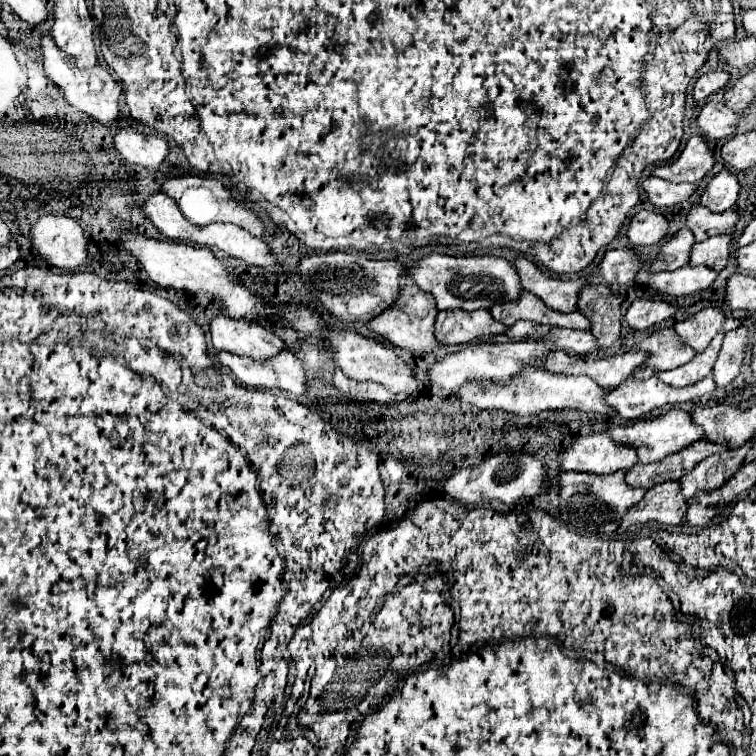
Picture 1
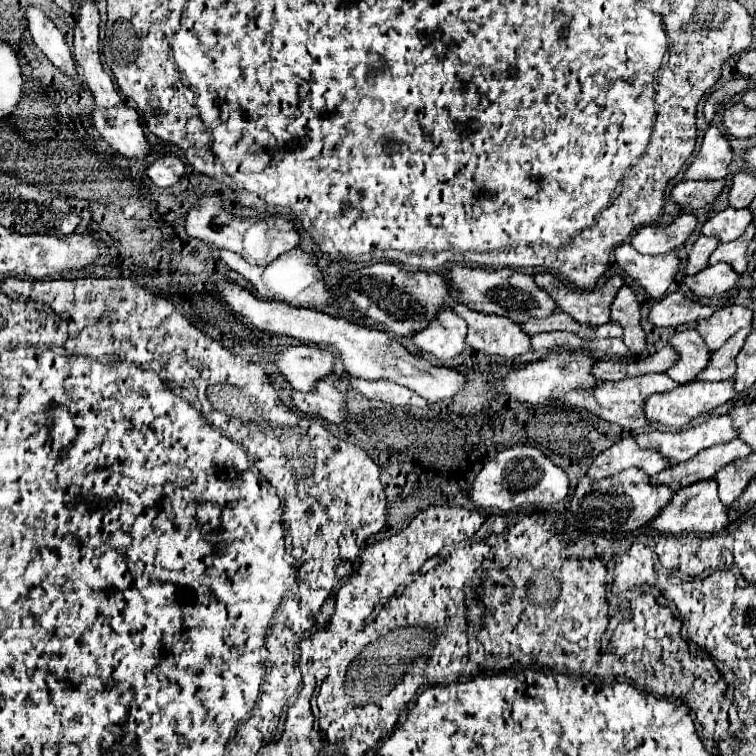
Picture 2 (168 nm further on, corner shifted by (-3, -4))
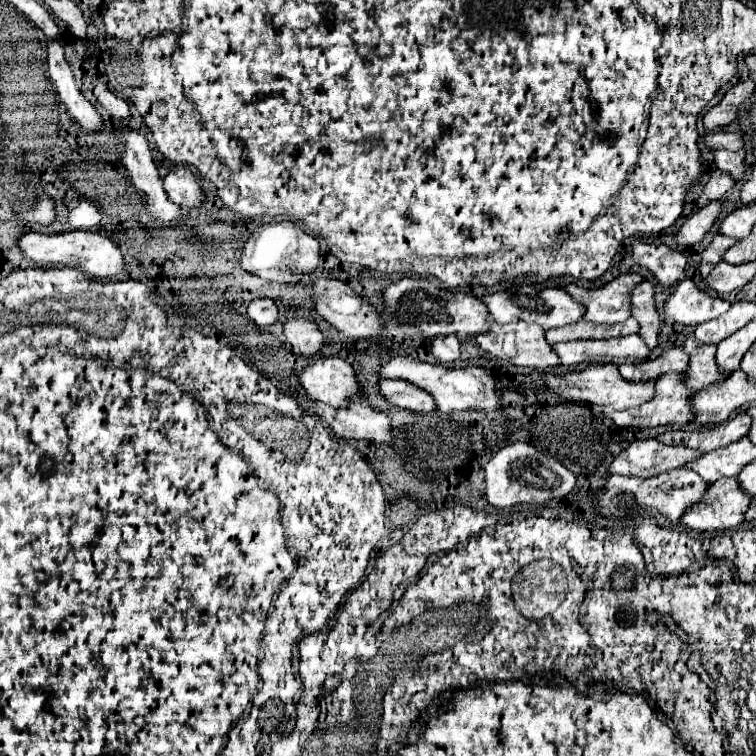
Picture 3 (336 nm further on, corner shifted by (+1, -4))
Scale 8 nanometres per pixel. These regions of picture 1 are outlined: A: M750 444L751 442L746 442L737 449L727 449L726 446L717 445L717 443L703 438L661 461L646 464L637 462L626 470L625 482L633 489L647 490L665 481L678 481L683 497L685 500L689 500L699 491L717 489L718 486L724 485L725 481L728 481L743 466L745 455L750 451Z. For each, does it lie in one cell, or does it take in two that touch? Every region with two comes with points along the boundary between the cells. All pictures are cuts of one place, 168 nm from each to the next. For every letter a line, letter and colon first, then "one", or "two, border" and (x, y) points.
A: two, border (726, 449), (720, 453), (706, 456), (678, 480)

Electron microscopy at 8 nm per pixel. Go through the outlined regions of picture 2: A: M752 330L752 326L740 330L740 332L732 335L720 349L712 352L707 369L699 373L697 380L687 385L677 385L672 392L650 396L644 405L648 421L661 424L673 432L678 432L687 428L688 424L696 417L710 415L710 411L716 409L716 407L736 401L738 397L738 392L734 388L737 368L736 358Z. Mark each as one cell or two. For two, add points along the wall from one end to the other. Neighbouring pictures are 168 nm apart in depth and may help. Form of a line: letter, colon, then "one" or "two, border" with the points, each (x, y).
A: two, border (734, 378), (726, 378), (719, 381), (697, 380)

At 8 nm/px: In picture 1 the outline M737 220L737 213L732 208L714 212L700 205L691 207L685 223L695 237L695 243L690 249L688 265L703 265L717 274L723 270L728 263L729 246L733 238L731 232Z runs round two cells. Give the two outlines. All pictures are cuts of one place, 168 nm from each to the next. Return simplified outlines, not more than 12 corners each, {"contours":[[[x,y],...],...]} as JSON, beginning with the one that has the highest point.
{"contours":[[[691,207],[685,223],[695,242],[730,234],[737,224],[733,209],[714,212]],[[730,233],[695,242],[688,265],[718,274],[728,263]]]}

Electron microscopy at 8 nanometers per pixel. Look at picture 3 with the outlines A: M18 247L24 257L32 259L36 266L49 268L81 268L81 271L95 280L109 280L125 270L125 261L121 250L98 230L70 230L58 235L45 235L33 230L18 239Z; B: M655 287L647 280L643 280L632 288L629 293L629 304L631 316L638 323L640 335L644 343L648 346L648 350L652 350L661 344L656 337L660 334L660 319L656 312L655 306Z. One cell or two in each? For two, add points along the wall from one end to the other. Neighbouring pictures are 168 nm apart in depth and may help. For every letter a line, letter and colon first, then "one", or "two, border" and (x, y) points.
A: one
B: one

